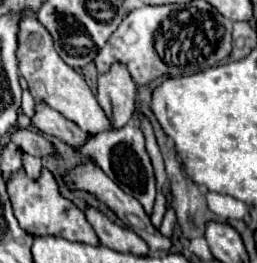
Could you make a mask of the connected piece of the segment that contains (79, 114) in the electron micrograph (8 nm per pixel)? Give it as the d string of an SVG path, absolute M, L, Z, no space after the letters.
M36 17L22 19L22 23L20 23L18 61L20 61L20 73L28 81L30 93L36 99L36 103L46 103L48 107L60 111L68 121L76 123L84 133L90 133L92 137L112 129L106 113L98 105L98 101L96 101L92 89L86 85L84 77L62 61L62 57L56 53L56 49L52 45L52 35Z

